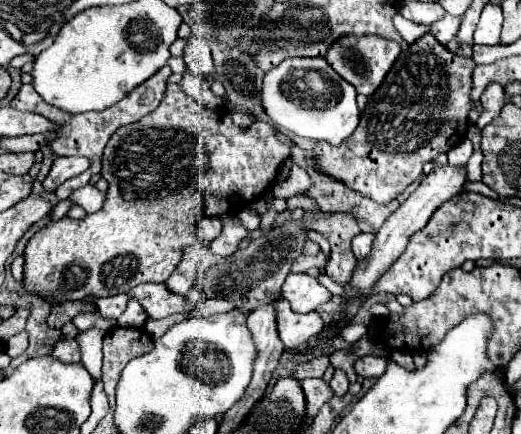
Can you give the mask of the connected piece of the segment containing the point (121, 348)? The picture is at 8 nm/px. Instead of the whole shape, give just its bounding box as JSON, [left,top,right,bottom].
[103,326,153,408]

